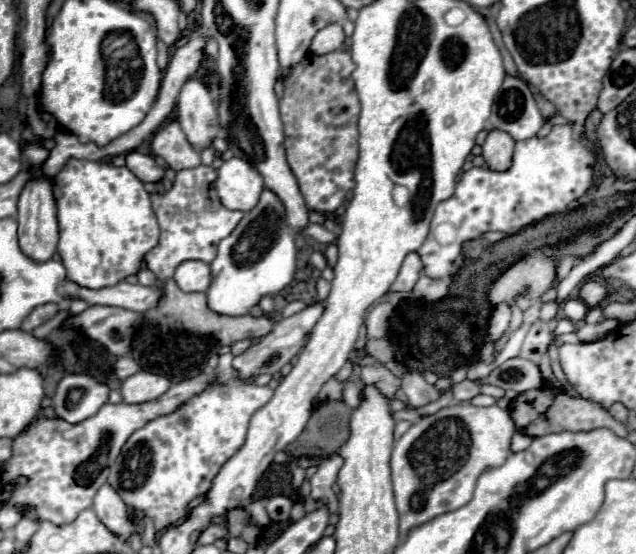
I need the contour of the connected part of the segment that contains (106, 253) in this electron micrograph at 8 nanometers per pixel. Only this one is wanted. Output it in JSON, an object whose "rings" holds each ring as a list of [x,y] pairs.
{"rings":[[[68,159],[62,171],[54,177],[54,197],[58,205],[58,227],[60,241],[58,253],[68,271],[68,279],[78,285],[100,289],[122,281],[128,275],[138,273],[144,255],[158,243],[158,221],[150,205],[150,195],[144,189],[144,183],[128,169],[114,167],[106,161],[82,161]]]}

